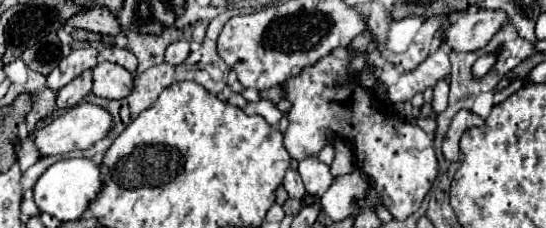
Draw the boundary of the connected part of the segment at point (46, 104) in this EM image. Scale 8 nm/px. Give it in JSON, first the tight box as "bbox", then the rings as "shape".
{"bbox":[27,88,57,132],"shape":[[[45,88],[45,90],[41,90],[39,94],[35,94],[33,108],[31,108],[31,112],[27,114],[29,132],[35,128],[35,124],[37,124],[41,118],[47,118],[47,116],[53,112],[53,108],[55,108],[55,98],[57,98],[57,92],[51,90],[51,88]]]}

